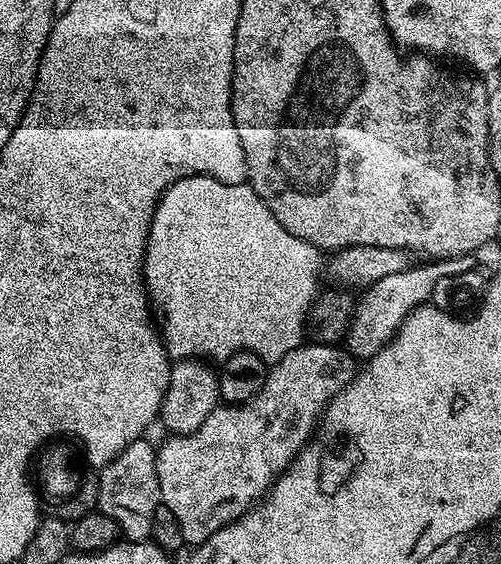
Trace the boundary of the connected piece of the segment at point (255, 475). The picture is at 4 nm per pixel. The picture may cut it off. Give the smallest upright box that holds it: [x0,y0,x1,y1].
[156,343,358,547]

